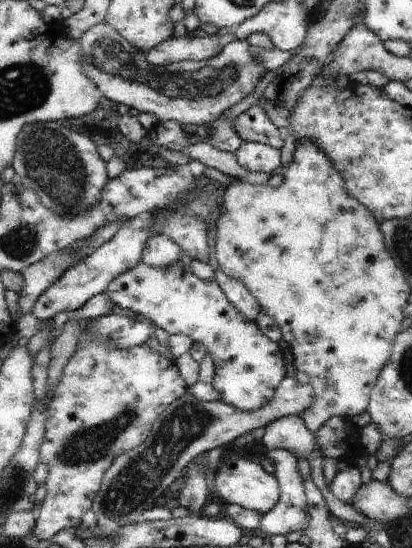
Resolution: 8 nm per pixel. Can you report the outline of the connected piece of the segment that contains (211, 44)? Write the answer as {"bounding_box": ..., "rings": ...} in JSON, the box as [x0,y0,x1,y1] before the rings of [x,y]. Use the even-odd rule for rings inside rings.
{"bounding_box":[147,33,236,66],"rings":[[[227,33],[221,37],[217,34],[201,38],[191,35],[184,38],[172,37],[148,51],[147,58],[155,66],[167,66],[186,60],[207,60],[217,56],[225,45],[236,40],[235,33]]]}

